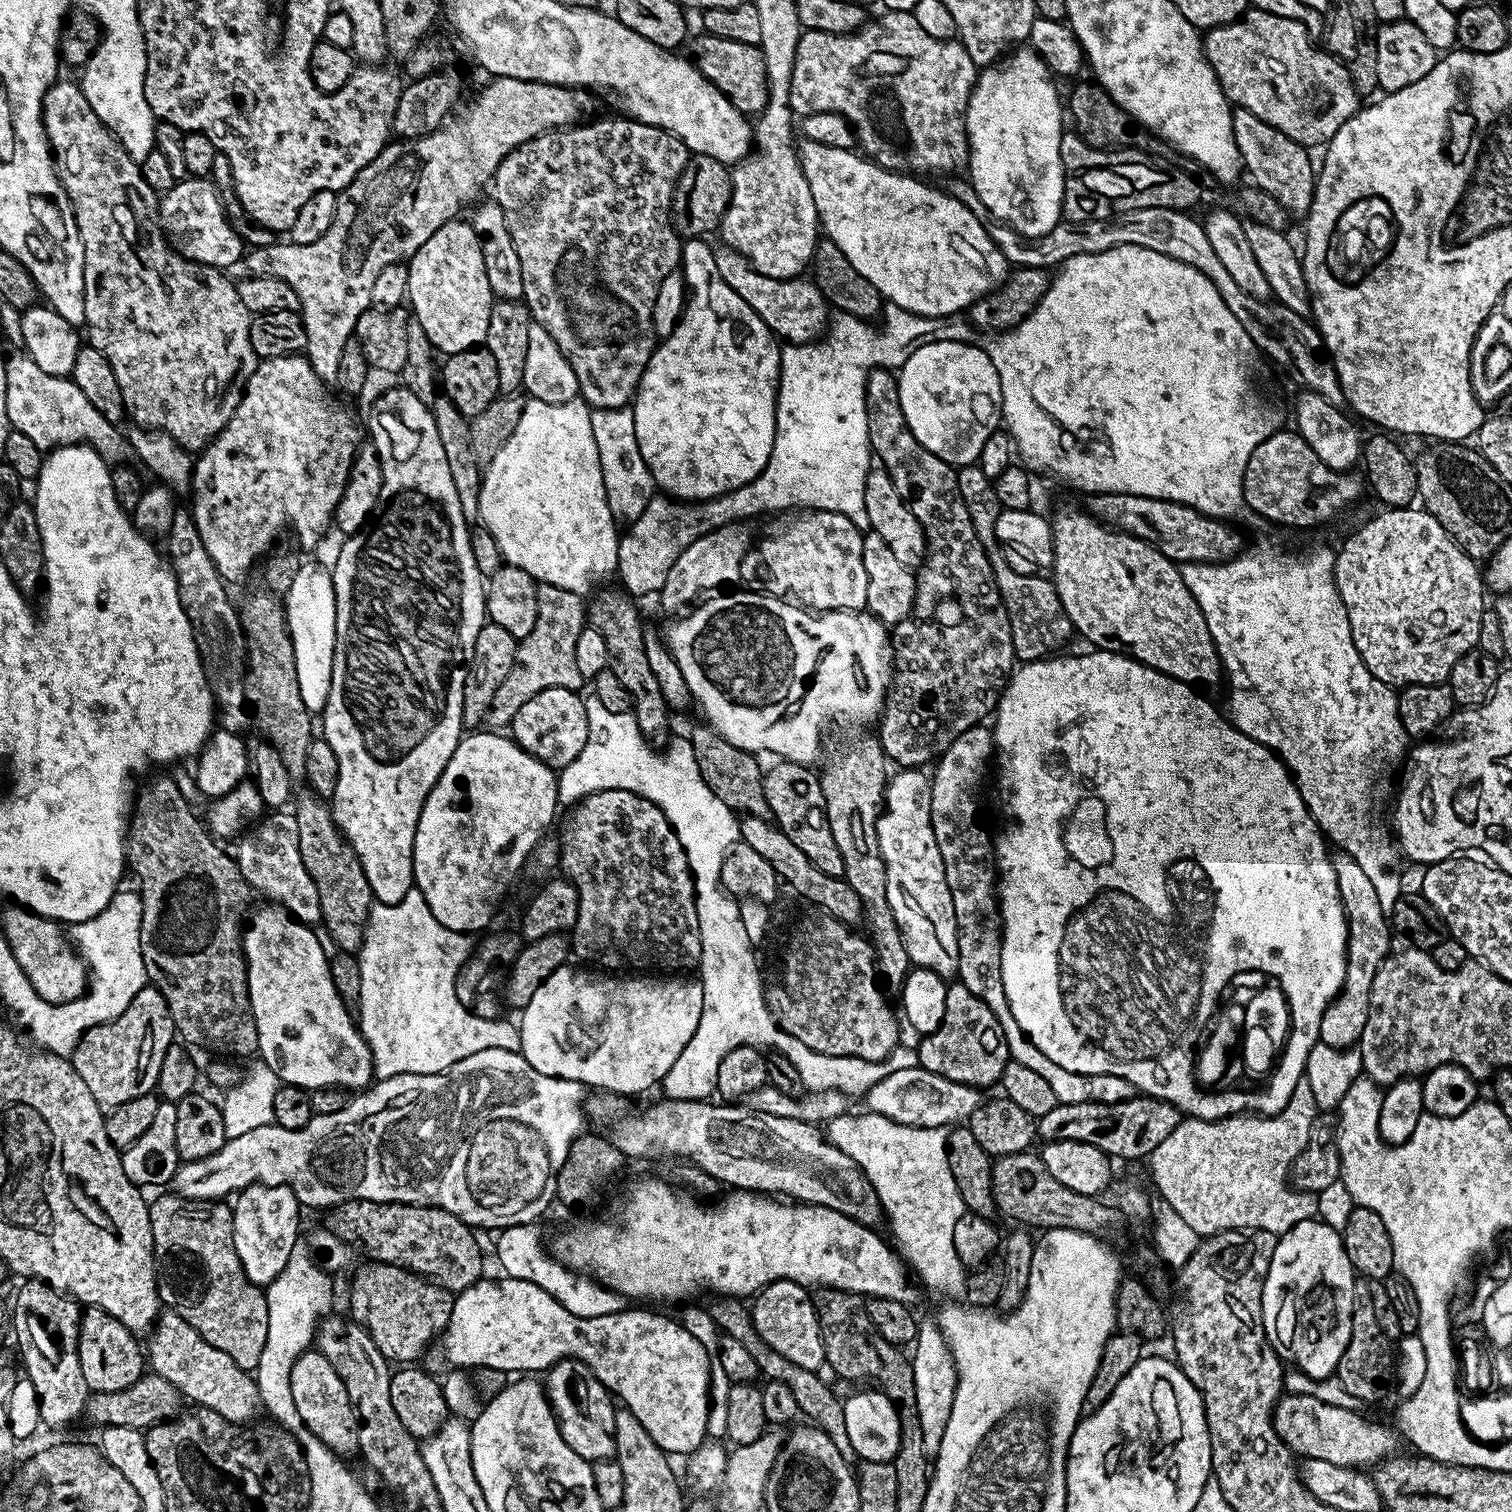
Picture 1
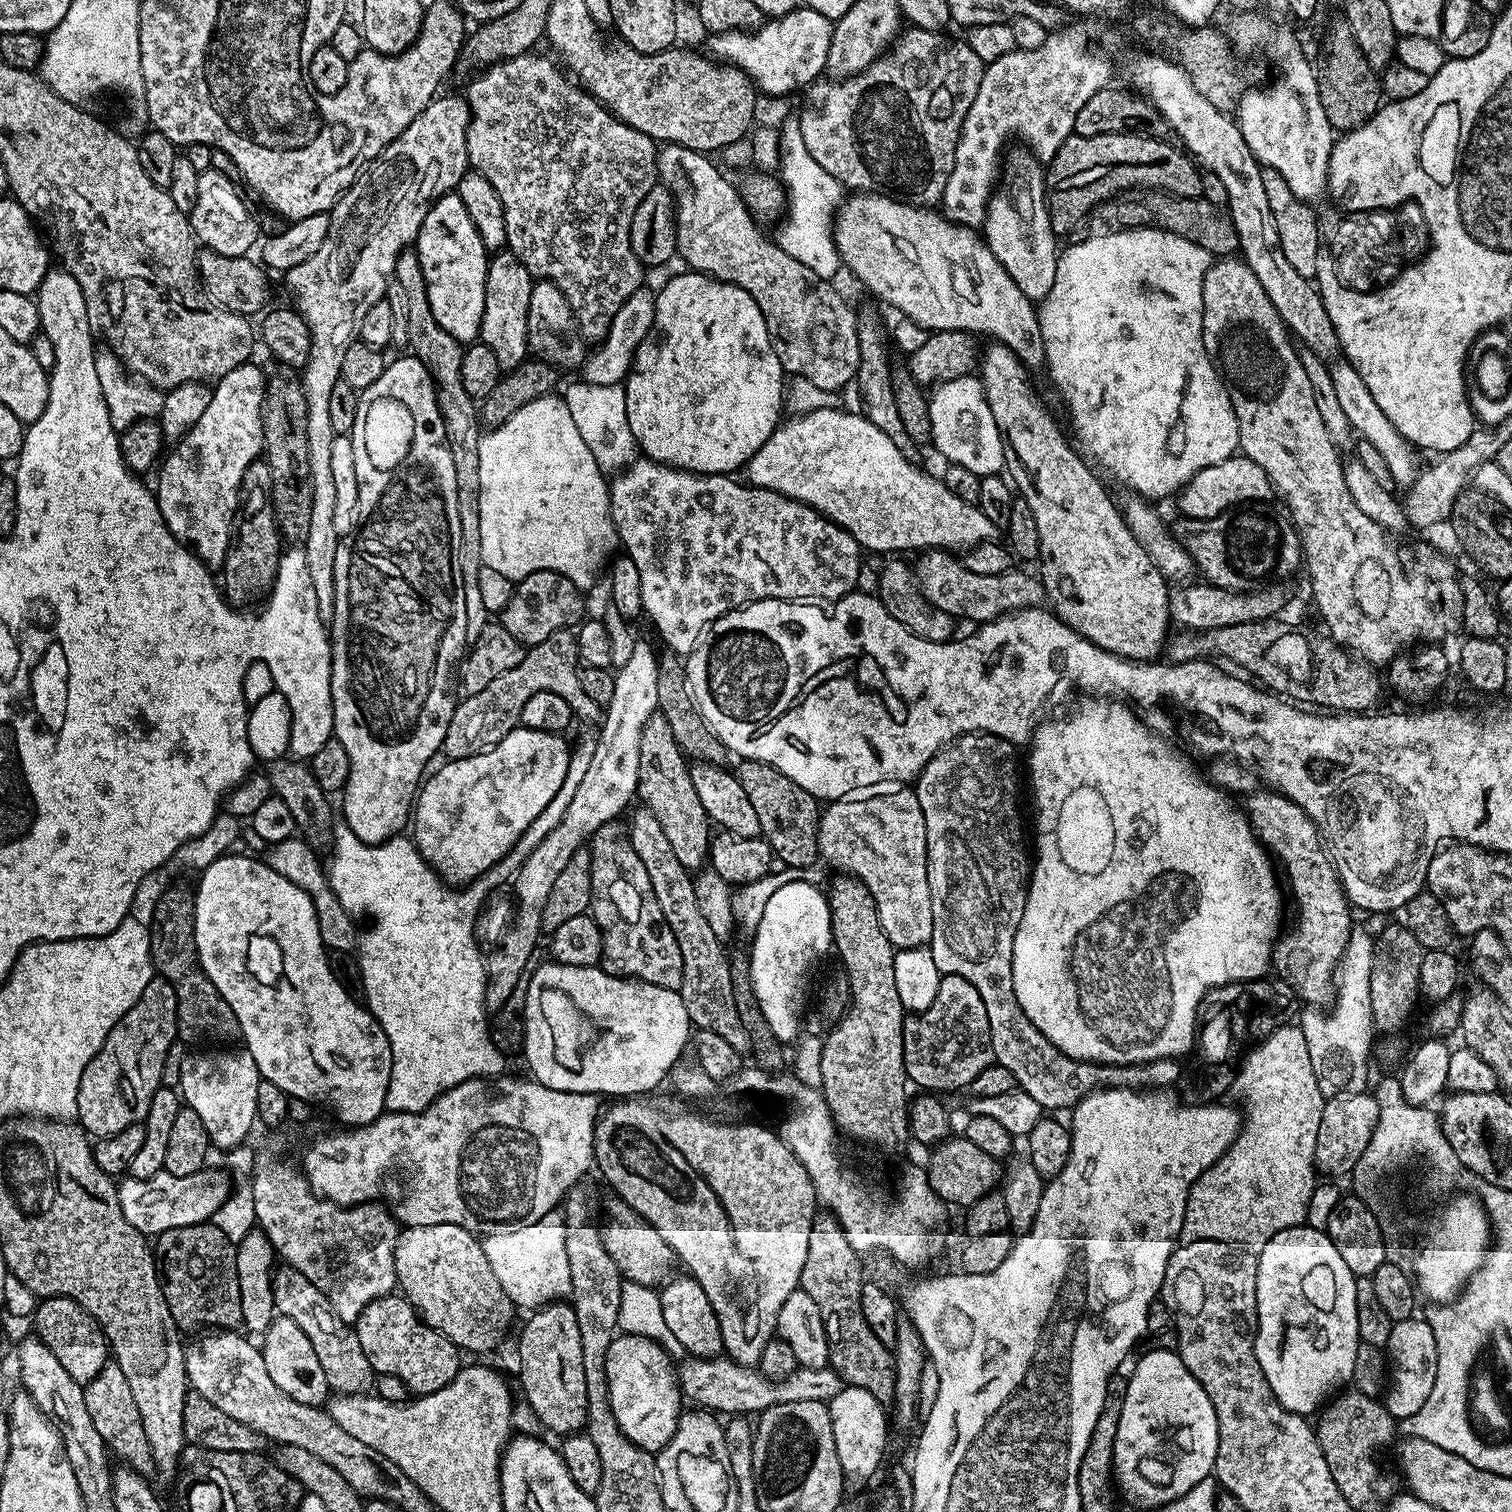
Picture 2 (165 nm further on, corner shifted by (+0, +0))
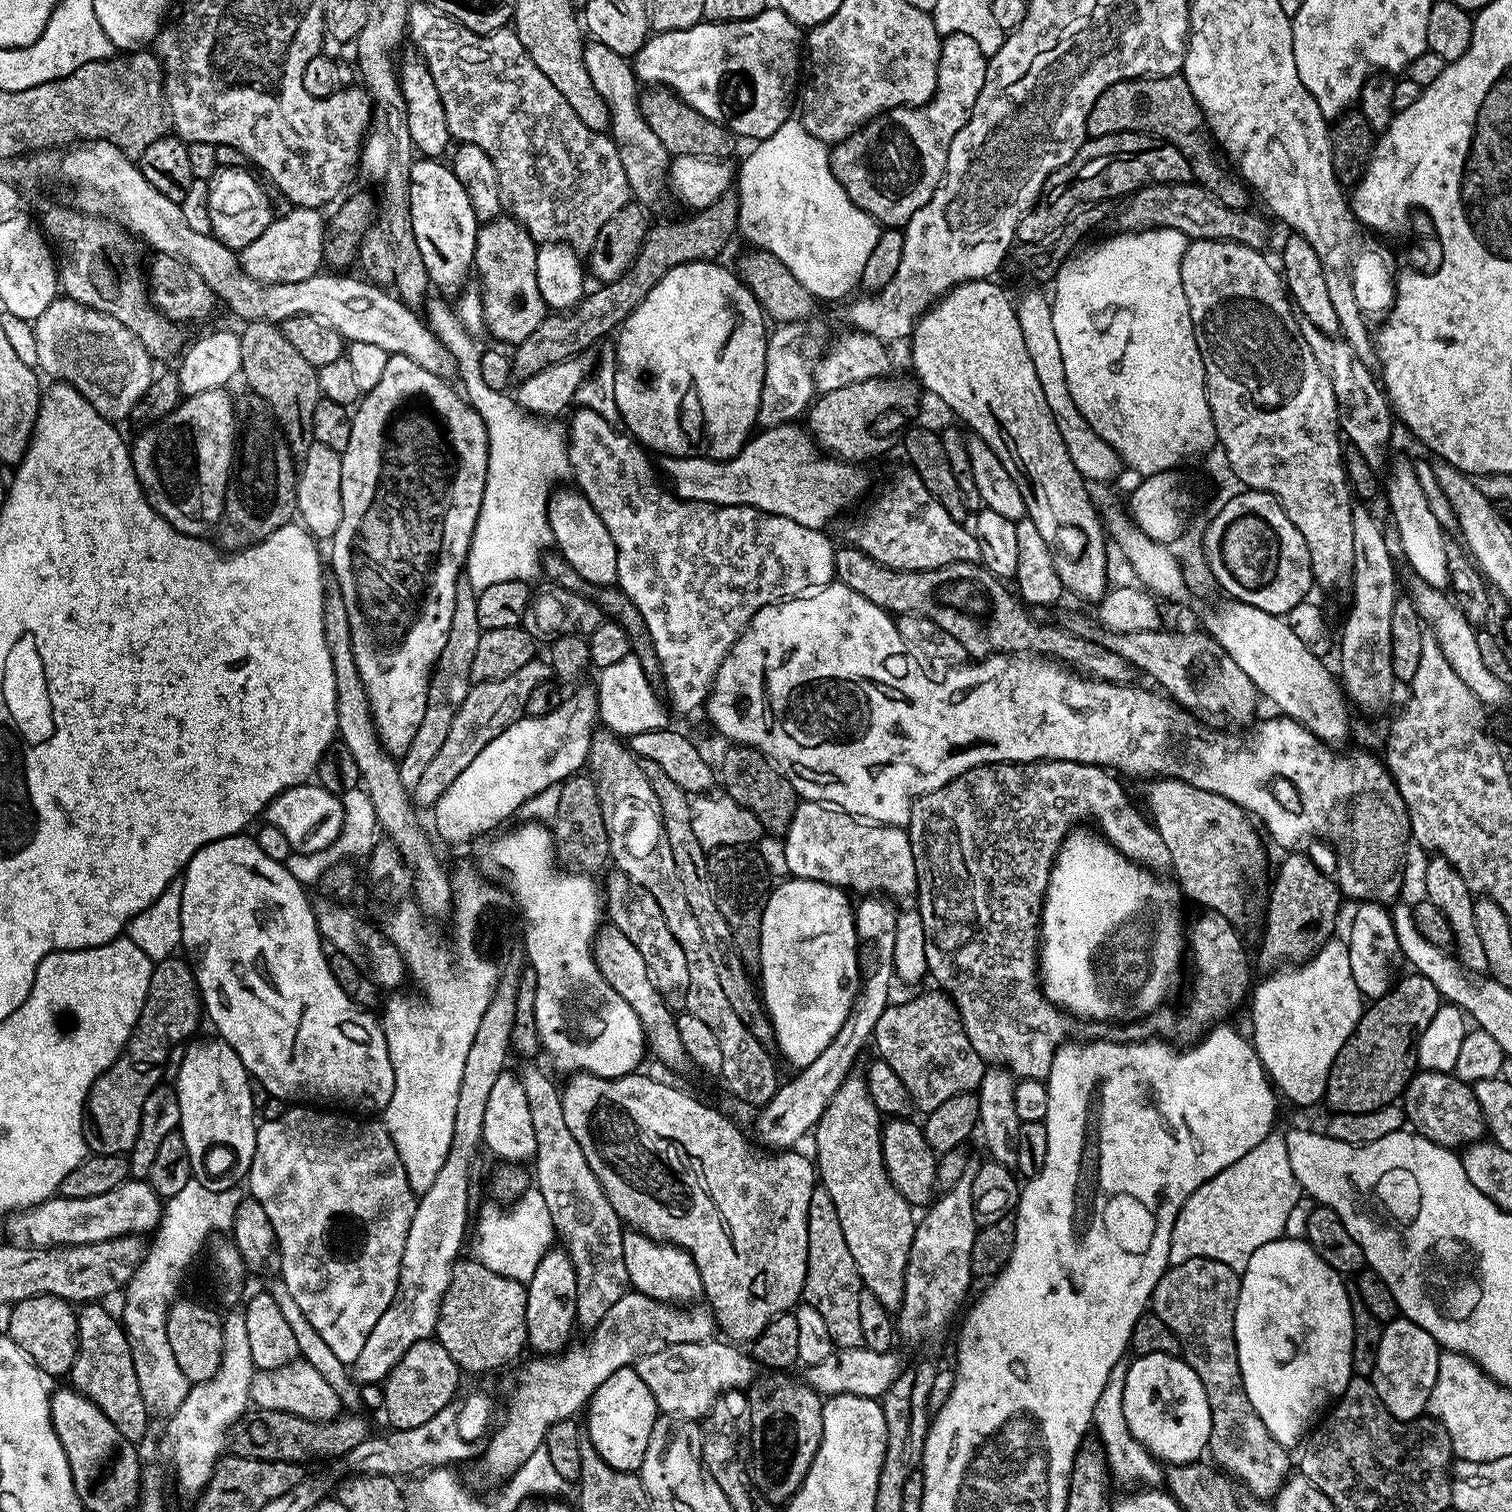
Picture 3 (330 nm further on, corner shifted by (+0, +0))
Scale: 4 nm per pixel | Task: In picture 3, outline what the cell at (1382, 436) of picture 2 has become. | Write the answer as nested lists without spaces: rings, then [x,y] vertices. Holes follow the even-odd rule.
[[[1400,460],[1392,468],[1392,477],[1386,480],[1386,492],[1388,488],[1388,504],[1392,510],[1392,518],[1396,522],[1396,530],[1400,534],[1400,546],[1404,550],[1404,556],[1408,559],[1413,570],[1421,577],[1423,583],[1430,585],[1431,588],[1441,590],[1449,587],[1448,567],[1446,566],[1446,546],[1449,537],[1446,529],[1434,518],[1434,513],[1430,510],[1430,502],[1426,502],[1426,494],[1422,494],[1422,486],[1418,486],[1418,474],[1416,473],[1413,461]]]

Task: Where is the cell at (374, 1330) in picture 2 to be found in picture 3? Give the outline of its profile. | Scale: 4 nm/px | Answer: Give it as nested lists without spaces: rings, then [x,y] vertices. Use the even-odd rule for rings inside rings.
[[[429,1338],[419,1340],[403,1358],[396,1363],[394,1370],[382,1382],[384,1390],[383,1411],[388,1412],[388,1420],[393,1429],[410,1430],[429,1422],[444,1406],[458,1395],[462,1369],[446,1354],[439,1340]]]

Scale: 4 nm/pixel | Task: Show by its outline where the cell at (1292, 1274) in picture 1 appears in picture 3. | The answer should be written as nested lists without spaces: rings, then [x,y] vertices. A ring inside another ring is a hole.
[[[1287,1238],[1254,1250],[1240,1276],[1234,1318],[1240,1381],[1244,1384],[1246,1398],[1250,1398],[1250,1406],[1258,1418],[1262,1418],[1262,1426],[1266,1426],[1272,1437],[1286,1449],[1295,1449],[1295,1444],[1299,1445],[1313,1431],[1325,1409],[1340,1399],[1346,1386],[1354,1379],[1352,1301],[1348,1298],[1344,1280],[1341,1273],[1335,1272],[1312,1249],[1307,1239]]]

